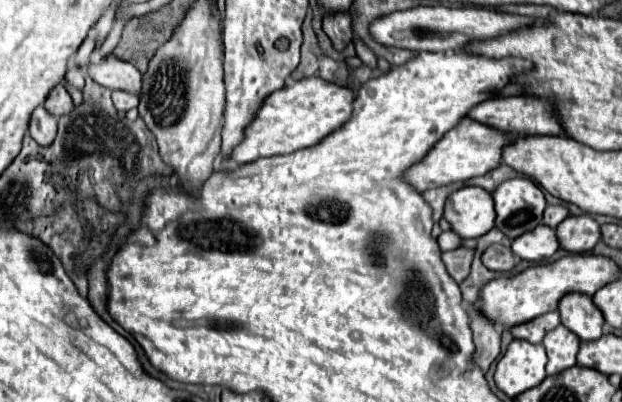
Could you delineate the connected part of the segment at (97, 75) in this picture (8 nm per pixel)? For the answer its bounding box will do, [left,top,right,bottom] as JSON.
[88,55,142,95]

